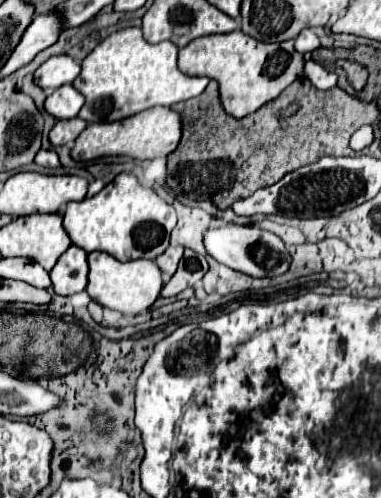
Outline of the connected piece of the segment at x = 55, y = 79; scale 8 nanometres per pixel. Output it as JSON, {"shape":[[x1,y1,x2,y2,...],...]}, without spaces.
{"shape":[[55,55,55,57,49,57,49,61,45,61,37,69,37,73,33,73,33,77,35,77,35,83,41,85,41,89,49,95,57,87,65,83,73,83,79,71,81,71,79,63,75,63,69,55]]}

